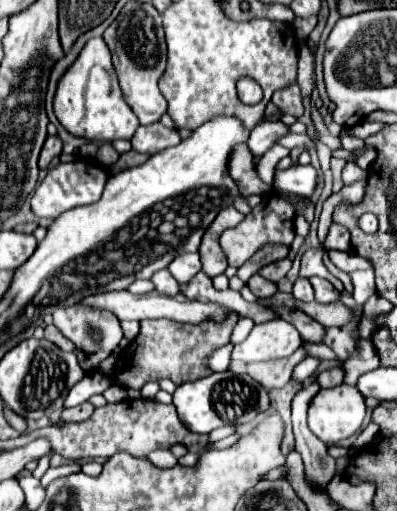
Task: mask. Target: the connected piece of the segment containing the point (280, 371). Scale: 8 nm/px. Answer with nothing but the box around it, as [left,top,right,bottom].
[228,346,309,390]

